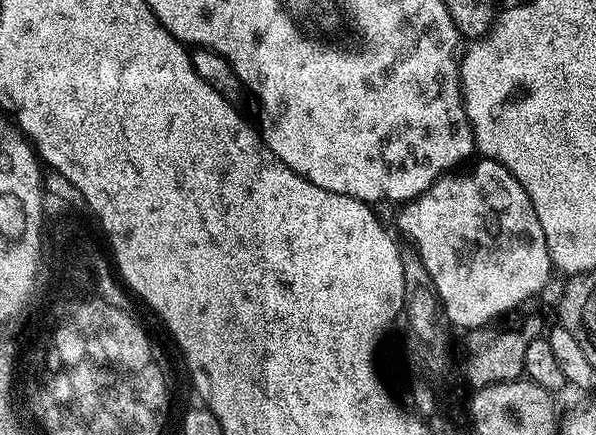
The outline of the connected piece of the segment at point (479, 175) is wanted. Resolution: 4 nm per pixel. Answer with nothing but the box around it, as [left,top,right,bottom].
[397,157,551,328]

